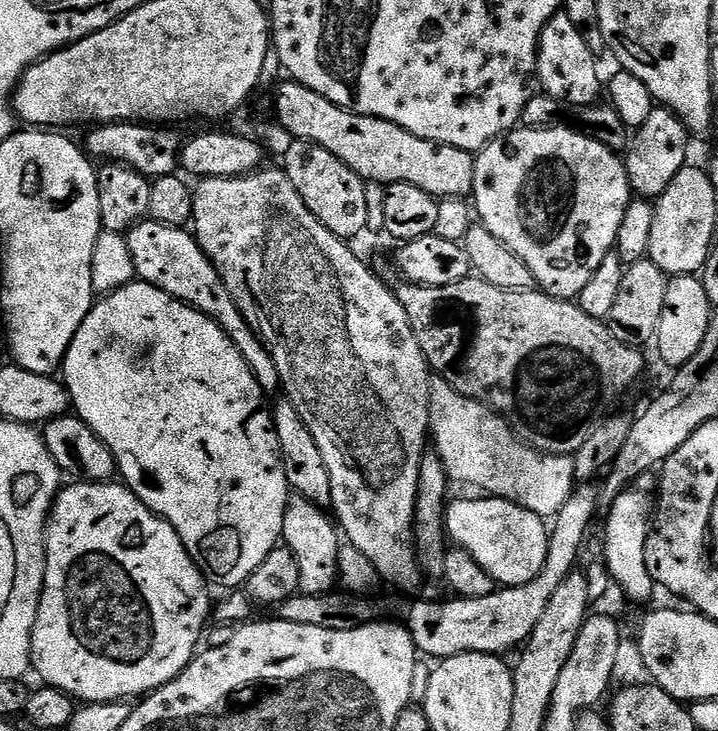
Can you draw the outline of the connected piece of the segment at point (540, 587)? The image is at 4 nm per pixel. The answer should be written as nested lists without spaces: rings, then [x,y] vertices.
[[[584,482],[572,489],[566,506],[554,518],[548,534],[548,556],[544,560],[542,570],[530,582],[519,586],[500,586],[495,592],[486,594],[486,598],[451,598],[445,604],[436,600],[416,600],[404,608],[403,623],[406,625],[410,638],[414,638],[417,653],[433,656],[433,661],[448,660],[451,656],[466,654],[467,652],[487,652],[489,654],[505,654],[511,648],[519,649],[528,639],[528,635],[538,626],[542,614],[546,614],[546,606],[550,606],[550,598],[566,582],[566,578],[577,571],[580,551],[588,540],[588,527],[596,516],[596,511],[602,508],[602,492],[595,483]]]

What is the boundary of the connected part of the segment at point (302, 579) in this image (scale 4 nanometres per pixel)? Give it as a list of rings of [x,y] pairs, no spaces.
[[[289,495],[282,544],[283,547],[290,550],[290,554],[294,554],[294,558],[298,562],[299,595],[321,596],[337,587],[340,579],[338,554],[341,543],[341,533],[338,531],[333,517],[325,509],[319,508],[304,496]]]

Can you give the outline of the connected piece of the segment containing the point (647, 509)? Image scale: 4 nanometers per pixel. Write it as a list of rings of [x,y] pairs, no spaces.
[[[655,475],[640,476],[621,492],[620,497],[610,505],[608,525],[604,528],[603,563],[608,565],[608,575],[618,589],[621,588],[632,600],[648,600],[654,591],[650,570],[646,570],[646,538],[654,511],[654,493],[658,488]]]

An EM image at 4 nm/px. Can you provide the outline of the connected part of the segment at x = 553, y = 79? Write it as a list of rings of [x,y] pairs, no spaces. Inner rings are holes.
[[[557,14],[546,22],[540,35],[540,52],[536,55],[535,79],[541,84],[543,95],[552,96],[556,100],[564,100],[568,104],[594,104],[601,99],[602,82],[600,72],[596,69],[598,57],[586,46],[582,34],[578,34],[578,26],[570,22],[570,18]]]

